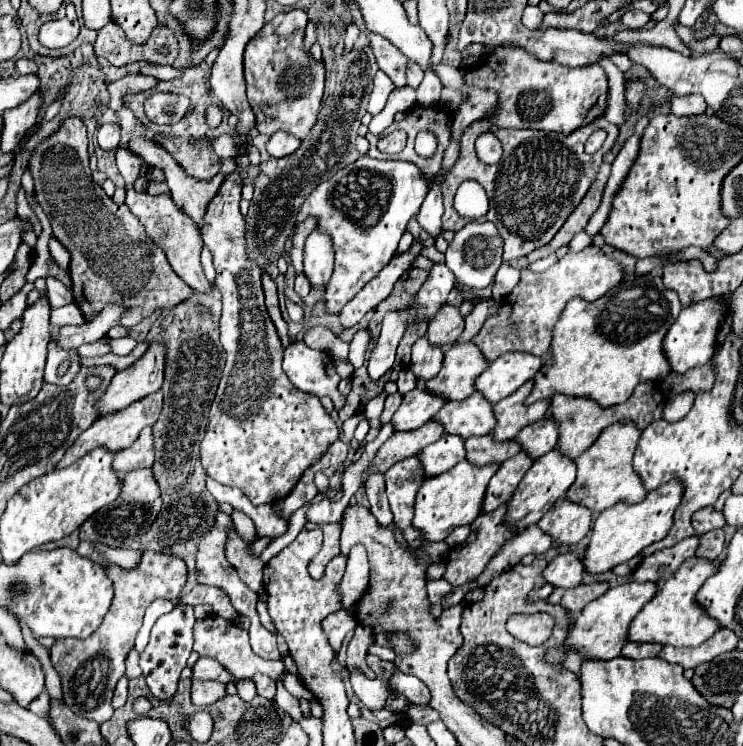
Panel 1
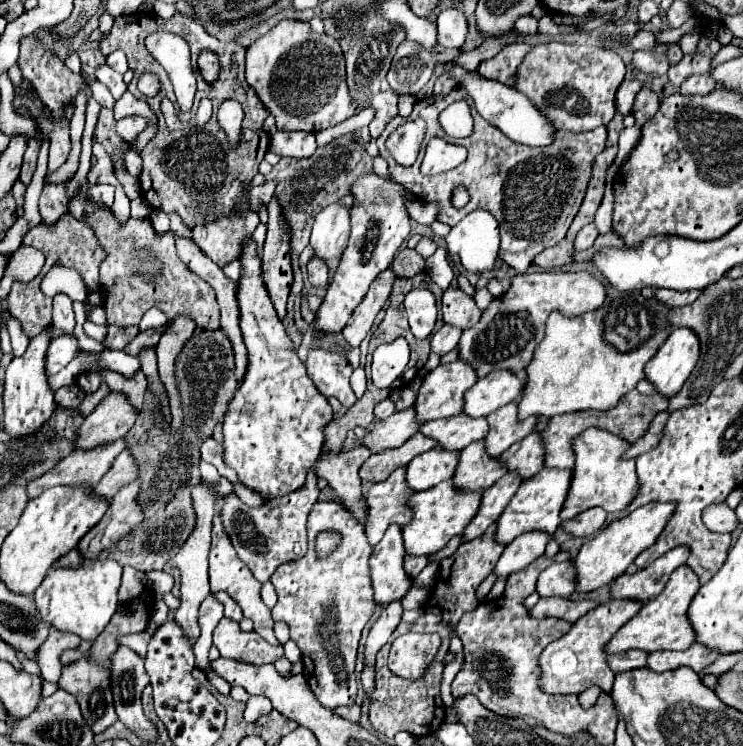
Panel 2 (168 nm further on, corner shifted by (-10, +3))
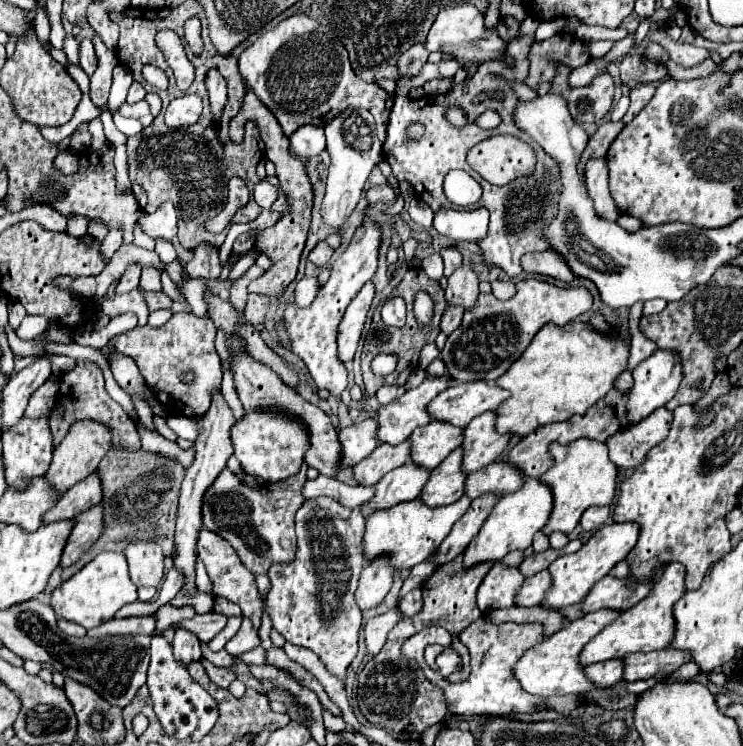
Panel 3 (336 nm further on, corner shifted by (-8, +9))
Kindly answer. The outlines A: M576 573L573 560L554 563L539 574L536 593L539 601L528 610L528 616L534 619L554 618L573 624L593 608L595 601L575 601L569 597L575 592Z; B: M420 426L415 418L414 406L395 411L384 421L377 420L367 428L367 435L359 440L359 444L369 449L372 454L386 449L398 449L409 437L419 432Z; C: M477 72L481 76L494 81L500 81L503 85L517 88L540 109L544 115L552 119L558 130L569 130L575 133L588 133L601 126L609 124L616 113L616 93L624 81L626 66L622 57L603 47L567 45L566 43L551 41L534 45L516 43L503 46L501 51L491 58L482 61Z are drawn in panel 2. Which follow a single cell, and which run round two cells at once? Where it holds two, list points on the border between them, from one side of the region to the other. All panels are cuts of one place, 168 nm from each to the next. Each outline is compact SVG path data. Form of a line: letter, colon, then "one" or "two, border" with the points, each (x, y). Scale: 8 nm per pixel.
A: two, border (540, 598), (562, 596), (568, 599)
B: one
C: two, border (532, 47), (521, 59), (515, 72), (516, 87)

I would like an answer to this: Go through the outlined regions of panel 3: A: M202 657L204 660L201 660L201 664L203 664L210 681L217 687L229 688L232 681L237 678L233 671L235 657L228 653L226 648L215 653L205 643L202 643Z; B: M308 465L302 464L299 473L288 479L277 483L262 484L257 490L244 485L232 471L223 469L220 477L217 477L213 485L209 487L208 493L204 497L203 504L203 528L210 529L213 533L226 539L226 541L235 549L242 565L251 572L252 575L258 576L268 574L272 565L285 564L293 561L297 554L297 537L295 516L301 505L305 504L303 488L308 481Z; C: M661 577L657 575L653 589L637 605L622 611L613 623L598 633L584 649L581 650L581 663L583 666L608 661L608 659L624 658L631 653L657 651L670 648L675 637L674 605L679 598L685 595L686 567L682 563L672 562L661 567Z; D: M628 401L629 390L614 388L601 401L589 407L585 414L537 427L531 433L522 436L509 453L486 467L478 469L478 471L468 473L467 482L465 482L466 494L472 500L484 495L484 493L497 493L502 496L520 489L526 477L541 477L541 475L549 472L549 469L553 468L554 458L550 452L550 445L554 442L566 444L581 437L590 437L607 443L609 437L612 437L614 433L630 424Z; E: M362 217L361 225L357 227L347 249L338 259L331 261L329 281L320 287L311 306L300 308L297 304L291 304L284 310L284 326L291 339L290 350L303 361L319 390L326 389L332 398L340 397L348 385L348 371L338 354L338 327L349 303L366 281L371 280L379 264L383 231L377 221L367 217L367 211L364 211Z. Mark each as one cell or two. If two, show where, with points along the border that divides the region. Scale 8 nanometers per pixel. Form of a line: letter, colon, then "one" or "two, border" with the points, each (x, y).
A: two, border (204, 660), (207, 659), (218, 667), (230, 668), (232, 670)
B: one
C: one
D: two, border (504, 457), (516, 464), (525, 478)
E: one

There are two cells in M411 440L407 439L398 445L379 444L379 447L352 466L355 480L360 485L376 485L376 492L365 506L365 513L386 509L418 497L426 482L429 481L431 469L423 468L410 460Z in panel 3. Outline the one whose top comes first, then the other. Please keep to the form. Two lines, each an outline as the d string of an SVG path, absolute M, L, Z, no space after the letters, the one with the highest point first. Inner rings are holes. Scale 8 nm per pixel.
M411 440L398 445L379 444L379 447L352 466L355 480L360 485L376 485L389 471L409 462Z
M412 460L389 471L376 483L375 495L366 504L365 513L393 507L397 503L418 497L431 473L431 469L412 463Z

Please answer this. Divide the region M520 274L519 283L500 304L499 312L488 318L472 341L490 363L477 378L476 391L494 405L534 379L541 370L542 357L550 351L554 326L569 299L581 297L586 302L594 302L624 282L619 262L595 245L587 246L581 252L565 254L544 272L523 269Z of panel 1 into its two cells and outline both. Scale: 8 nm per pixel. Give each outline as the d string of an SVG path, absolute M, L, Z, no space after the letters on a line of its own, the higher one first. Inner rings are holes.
M590 245L581 252L569 252L544 272L520 270L521 279L509 296L500 304L499 312L485 322L475 338L474 345L485 354L488 363L510 351L525 351L544 357L550 351L550 340L561 311L569 299L581 297L594 302L608 290L623 284L623 268L598 246Z
M510 351L490 363L489 368L479 375L476 391L481 392L494 405L510 396L528 380L534 379L541 370L542 357L525 351Z

